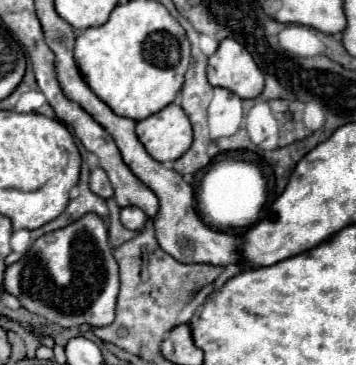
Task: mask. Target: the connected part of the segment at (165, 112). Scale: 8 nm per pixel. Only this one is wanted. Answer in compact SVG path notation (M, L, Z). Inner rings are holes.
M170 103L162 111L136 123L136 135L146 151L160 163L172 163L192 145L192 125L186 113Z

